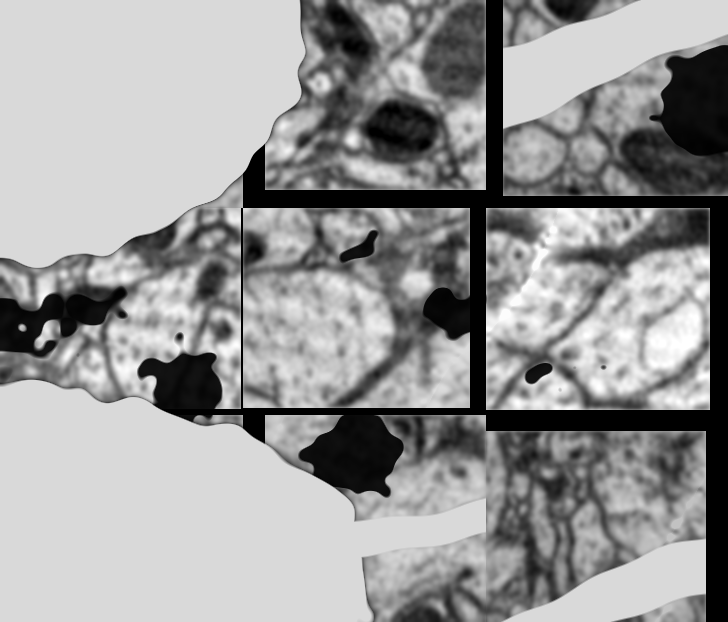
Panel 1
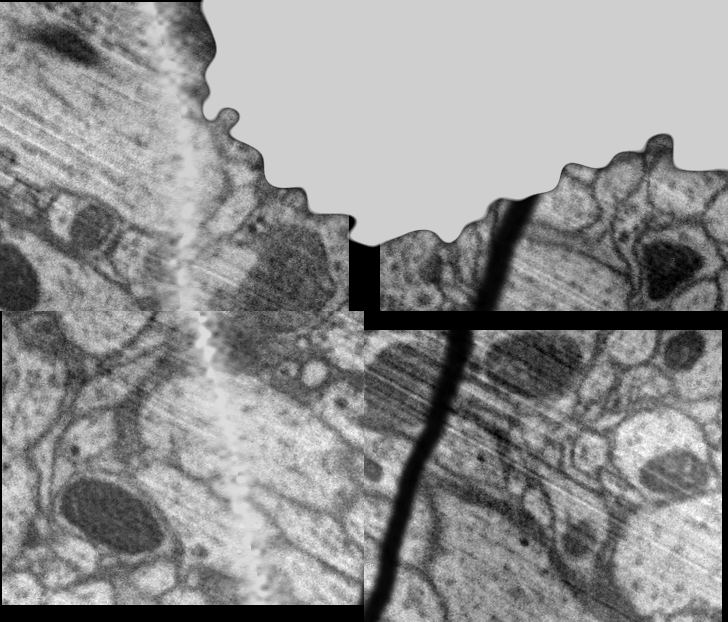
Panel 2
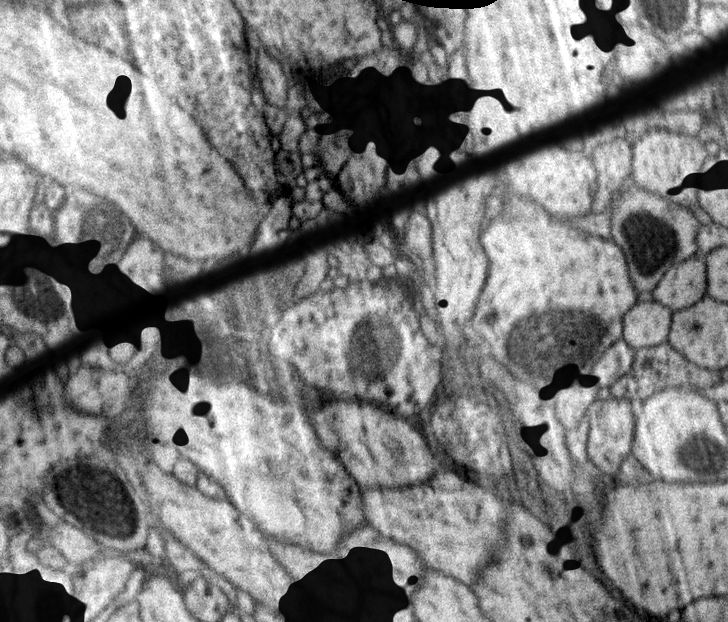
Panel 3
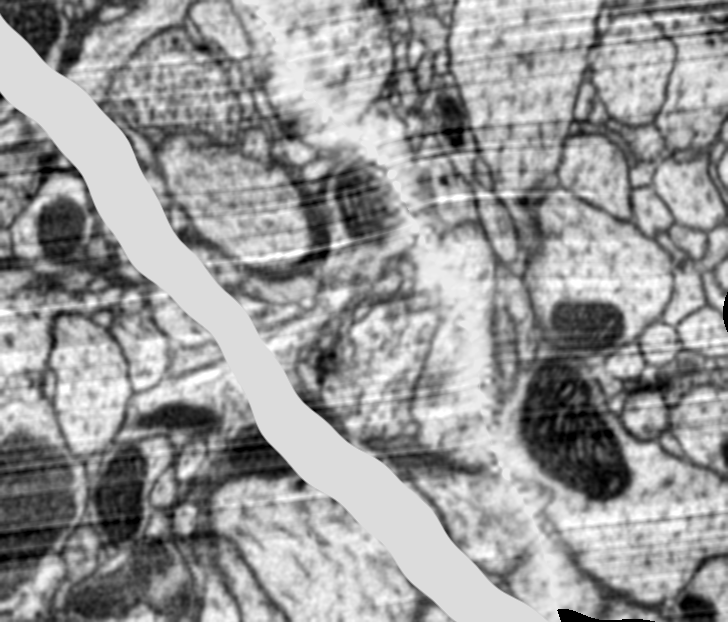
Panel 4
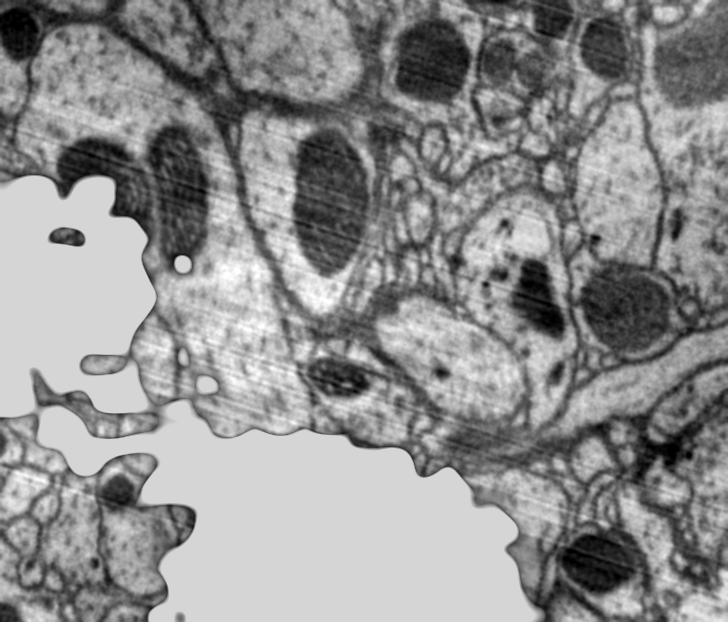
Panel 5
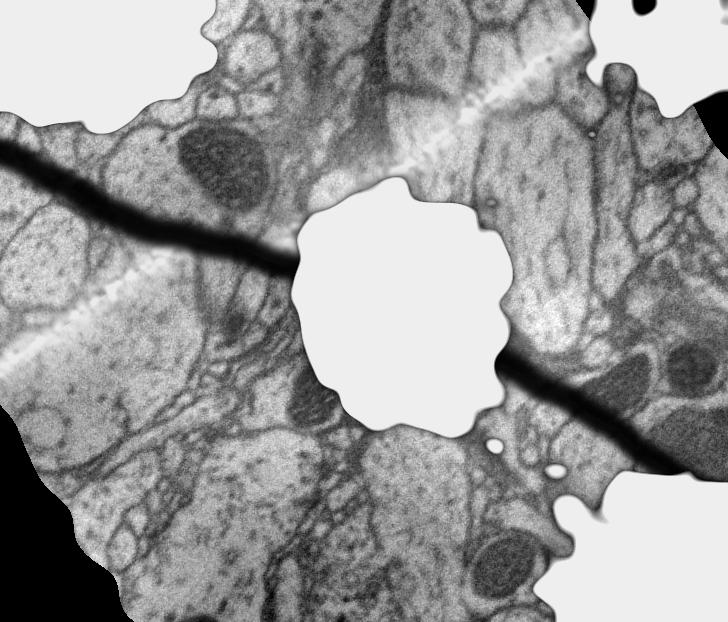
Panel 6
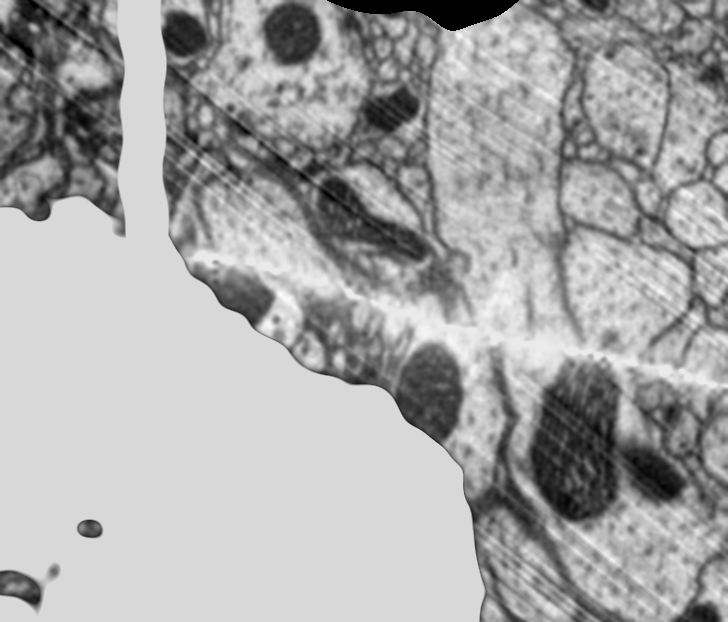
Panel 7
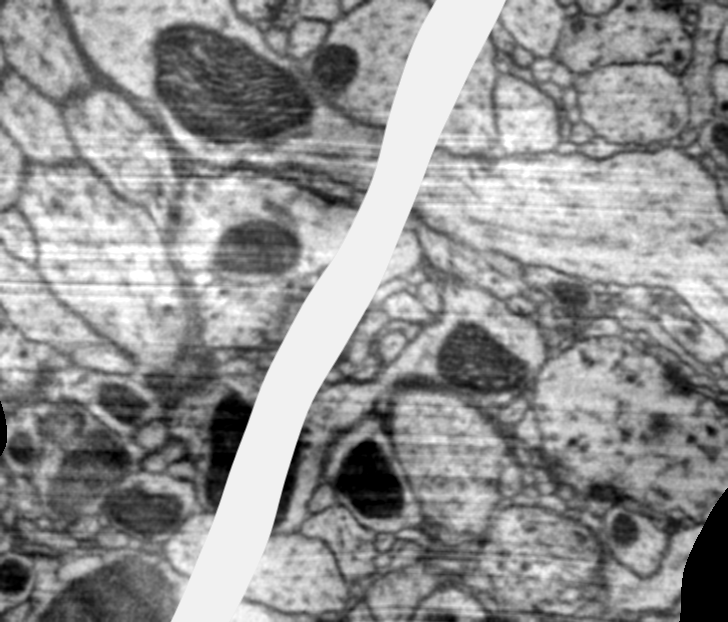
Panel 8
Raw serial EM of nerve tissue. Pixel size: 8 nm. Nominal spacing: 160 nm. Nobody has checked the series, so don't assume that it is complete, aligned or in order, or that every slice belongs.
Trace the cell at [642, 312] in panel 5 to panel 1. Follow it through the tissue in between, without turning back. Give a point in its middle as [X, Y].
[89, 378]

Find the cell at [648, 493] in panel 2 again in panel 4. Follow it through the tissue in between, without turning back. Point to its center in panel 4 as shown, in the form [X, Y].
[717, 429]

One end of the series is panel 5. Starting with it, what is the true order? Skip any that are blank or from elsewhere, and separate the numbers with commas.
5, 7, 8, 4, 6, 1, 3, 2

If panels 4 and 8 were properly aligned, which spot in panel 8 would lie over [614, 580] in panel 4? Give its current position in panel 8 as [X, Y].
[77, 11]

